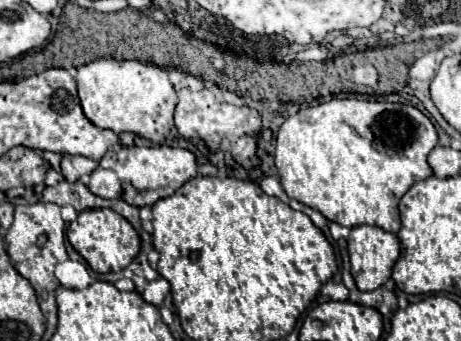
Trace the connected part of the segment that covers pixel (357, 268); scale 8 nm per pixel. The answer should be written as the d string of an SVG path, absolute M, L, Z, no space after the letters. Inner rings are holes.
M354 226L348 236L348 254L352 262L352 276L356 280L358 290L376 290L378 286L384 286L392 276L392 266L400 256L400 240L396 234L386 232L378 226Z

